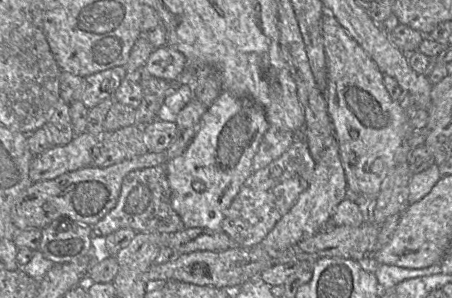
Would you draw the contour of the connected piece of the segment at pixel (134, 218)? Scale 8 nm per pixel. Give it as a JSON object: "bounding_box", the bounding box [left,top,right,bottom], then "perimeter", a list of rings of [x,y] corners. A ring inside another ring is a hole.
{"bounding_box":[91,166,185,241],"perimeter":[[[165,166],[143,168],[127,174],[123,179],[116,206],[99,222],[91,226],[96,241],[101,241],[123,228],[132,229],[137,233],[174,233],[185,229],[184,223],[171,205],[171,190]]]}

